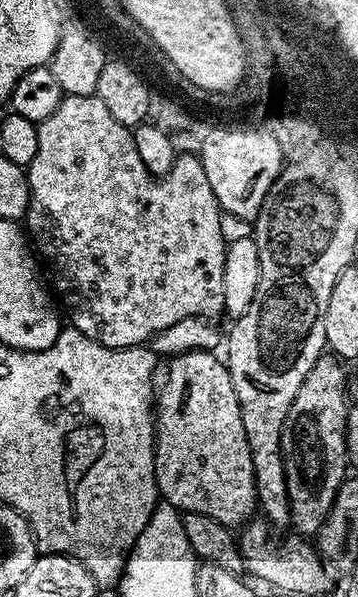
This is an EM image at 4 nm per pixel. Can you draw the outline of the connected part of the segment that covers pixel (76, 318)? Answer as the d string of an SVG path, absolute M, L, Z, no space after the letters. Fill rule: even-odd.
M66 95L59 102L55 114L37 125L39 134L39 151L28 166L29 174L29 211L27 213L27 232L31 244L39 253L40 259L49 263L53 271L53 280L57 283L56 295L61 295L60 303L65 303L64 311L72 327L78 328L87 338L99 342L108 348L135 348L149 342L149 339L160 337L167 326L175 326L184 320L194 318L217 318L225 311L223 302L223 266L225 265L225 249L227 241L223 234L221 217L223 215L219 202L215 198L215 190L211 190L211 182L207 182L207 174L201 165L200 155L178 155L173 168L164 178L152 176L143 166L143 158L139 158L139 150L135 150L132 131L124 128L103 106L101 99L91 96Z

